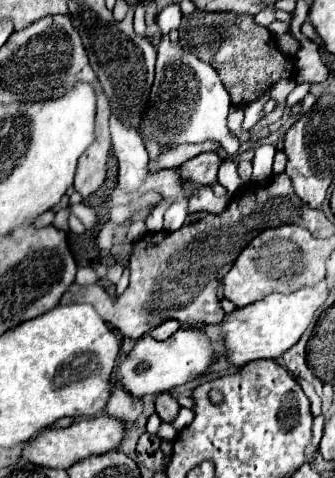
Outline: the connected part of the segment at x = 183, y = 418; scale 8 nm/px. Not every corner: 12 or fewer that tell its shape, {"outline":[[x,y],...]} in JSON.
{"outline":[[181,408],[173,422],[177,430],[193,422],[195,412],[191,408]]}

